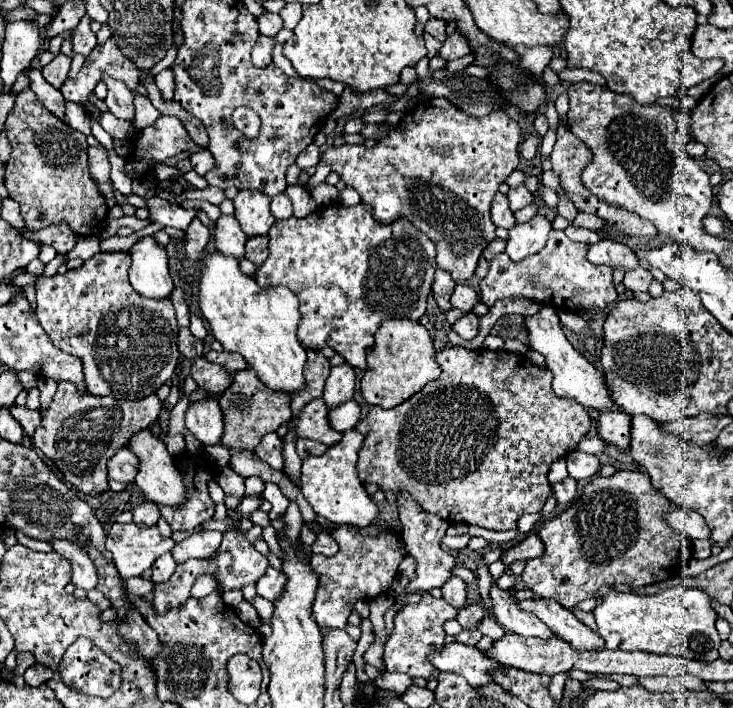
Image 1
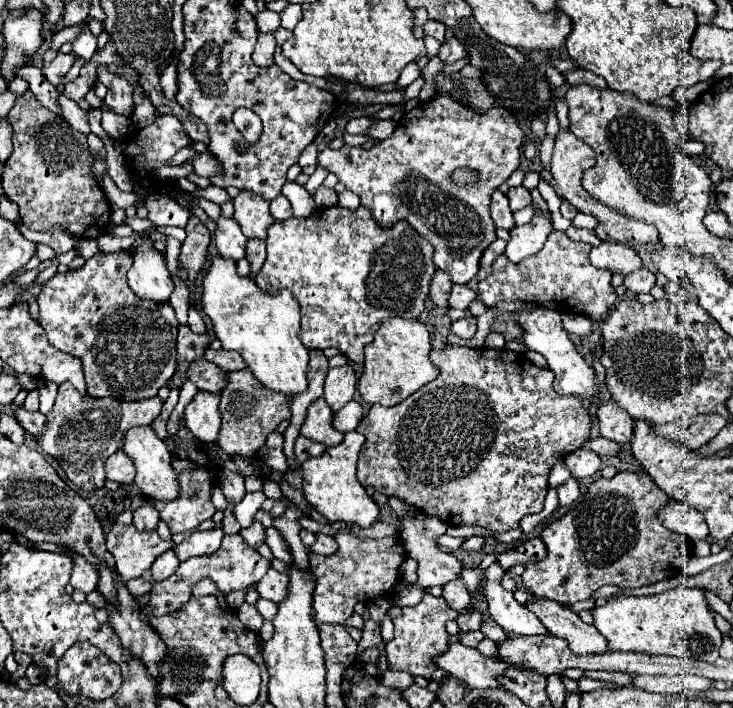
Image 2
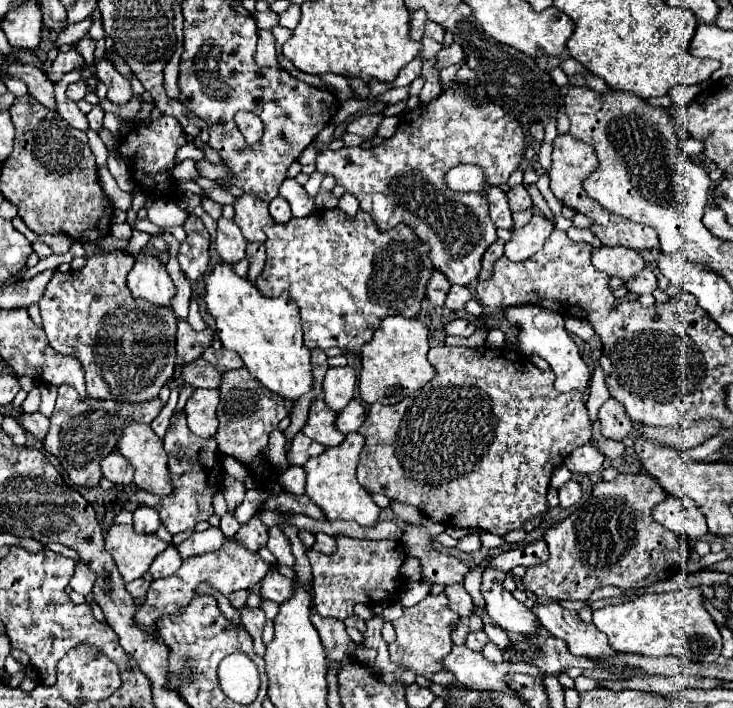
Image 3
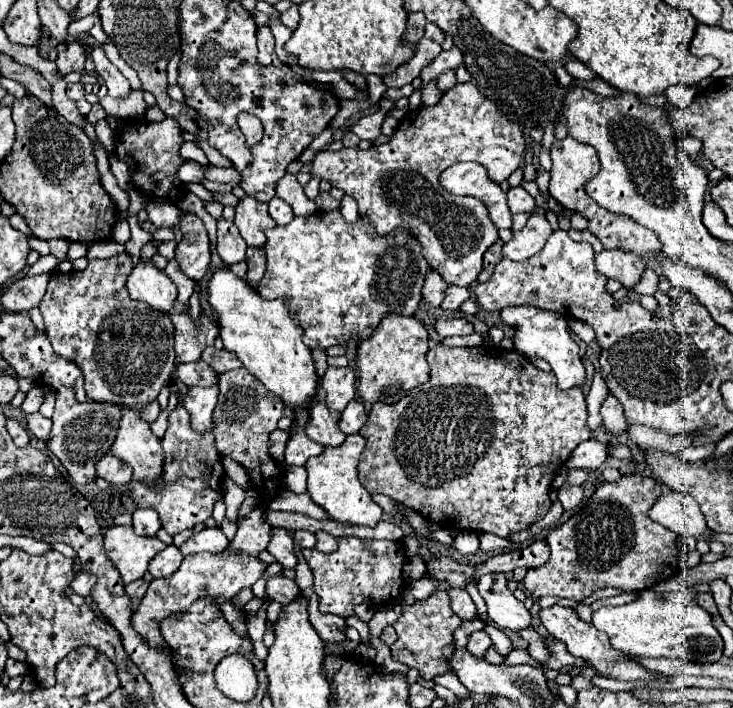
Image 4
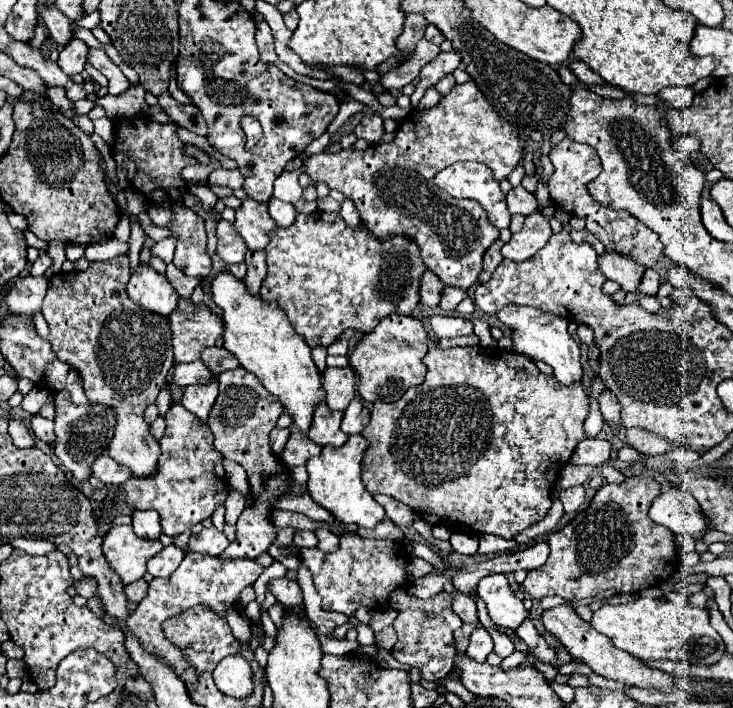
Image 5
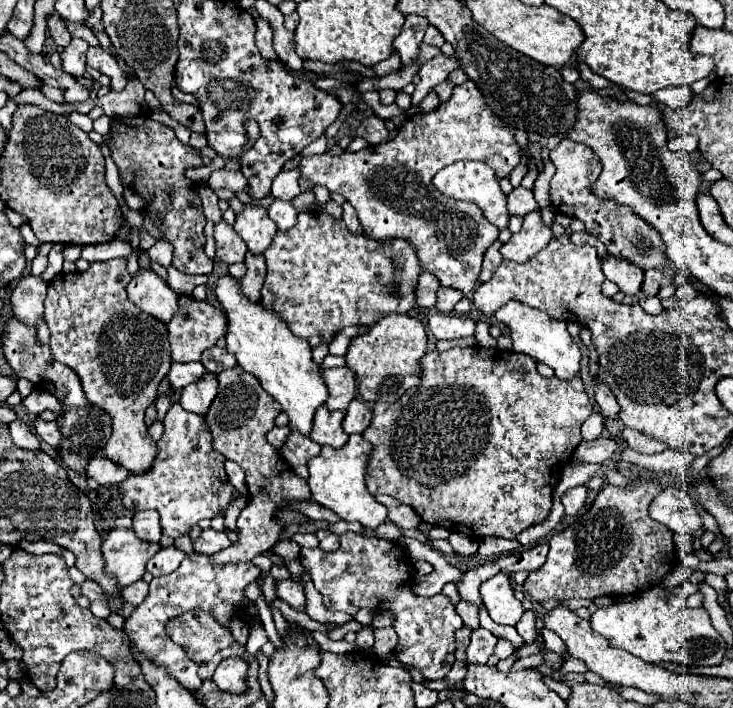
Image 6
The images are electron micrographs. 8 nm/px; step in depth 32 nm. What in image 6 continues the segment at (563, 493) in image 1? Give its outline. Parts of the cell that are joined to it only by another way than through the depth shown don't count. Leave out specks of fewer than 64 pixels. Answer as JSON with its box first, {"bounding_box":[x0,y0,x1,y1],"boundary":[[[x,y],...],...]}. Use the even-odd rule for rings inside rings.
{"bounding_box":[562,486,586,516],"boundary":[[[576,486],[562,494],[562,504],[564,504],[564,510],[568,516],[578,514],[578,510],[584,506],[584,502],[586,502],[586,486]]]}

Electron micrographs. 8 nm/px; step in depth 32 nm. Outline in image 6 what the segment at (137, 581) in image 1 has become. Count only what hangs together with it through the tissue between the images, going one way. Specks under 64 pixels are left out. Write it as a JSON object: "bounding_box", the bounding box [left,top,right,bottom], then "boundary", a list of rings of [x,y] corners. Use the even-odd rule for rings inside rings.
{"bounding_box":[122,580,148,606],"boundary":[[[138,580],[138,582],[130,584],[130,586],[126,586],[126,588],[122,590],[122,594],[124,594],[124,600],[126,600],[128,604],[138,606],[138,604],[148,596],[148,584],[146,584],[144,580]]]}

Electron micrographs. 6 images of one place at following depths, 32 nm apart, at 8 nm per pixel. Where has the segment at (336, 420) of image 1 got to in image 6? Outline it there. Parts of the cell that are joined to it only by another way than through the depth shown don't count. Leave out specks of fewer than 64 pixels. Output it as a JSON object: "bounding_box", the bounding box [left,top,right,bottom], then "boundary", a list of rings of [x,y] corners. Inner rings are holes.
{"bounding_box":[342,400,372,434],"boundary":[[[352,400],[346,410],[342,428],[346,434],[362,434],[368,428],[370,420],[372,420],[370,408],[362,400]]]}

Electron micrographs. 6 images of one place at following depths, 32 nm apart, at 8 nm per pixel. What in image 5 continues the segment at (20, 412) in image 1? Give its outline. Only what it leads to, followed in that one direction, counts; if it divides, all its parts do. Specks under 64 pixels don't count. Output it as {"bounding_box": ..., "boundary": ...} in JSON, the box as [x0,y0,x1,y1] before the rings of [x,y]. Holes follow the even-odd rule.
{"bounding_box":[30,414,56,444],"boundary":[[[40,414],[30,418],[30,428],[34,430],[34,436],[44,440],[46,444],[52,444],[56,440],[56,436],[54,436],[54,422],[42,418]]]}

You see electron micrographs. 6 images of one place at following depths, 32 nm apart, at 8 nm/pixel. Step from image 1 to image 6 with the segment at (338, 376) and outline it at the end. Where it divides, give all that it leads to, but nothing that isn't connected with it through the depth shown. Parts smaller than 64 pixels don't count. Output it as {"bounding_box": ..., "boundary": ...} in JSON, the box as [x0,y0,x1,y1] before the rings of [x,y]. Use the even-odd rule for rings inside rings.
{"bounding_box":[322,368,356,410],"boundary":[[[326,368],[322,370],[324,382],[328,384],[328,410],[346,410],[356,396],[356,376],[350,368]]]}

